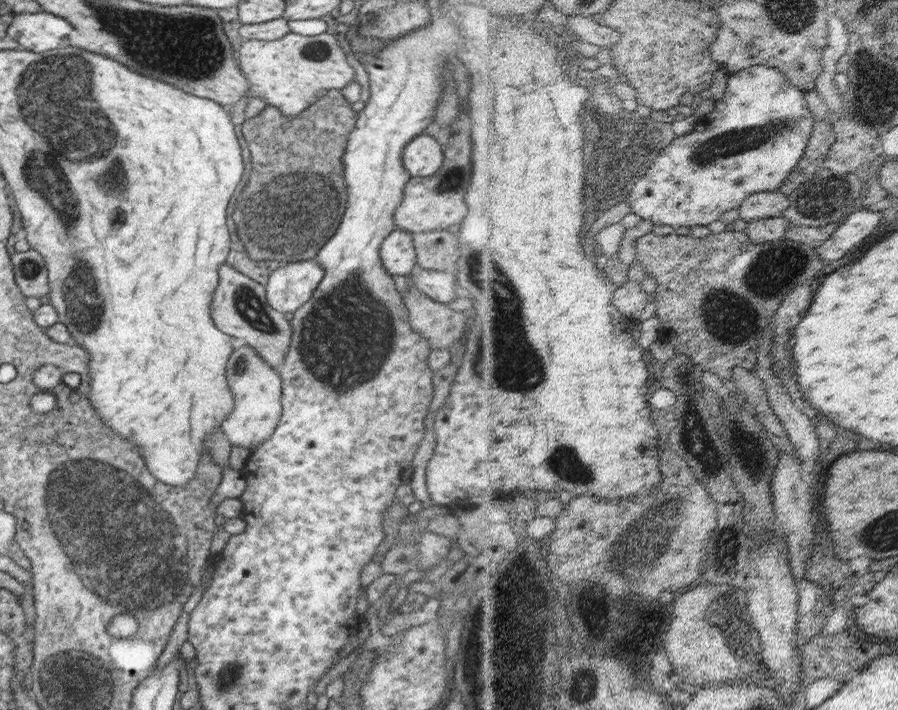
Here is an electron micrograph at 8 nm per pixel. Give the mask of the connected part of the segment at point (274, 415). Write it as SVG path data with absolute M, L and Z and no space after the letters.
M246 346L232 352L227 366L226 378L233 392L234 407L229 416L221 422L220 430L232 446L256 447L274 432L282 416L280 372L270 368L260 355Z

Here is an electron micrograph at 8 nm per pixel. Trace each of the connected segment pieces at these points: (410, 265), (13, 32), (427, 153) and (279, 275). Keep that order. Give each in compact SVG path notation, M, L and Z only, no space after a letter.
M395 228L382 241L379 247L381 261L391 275L408 276L418 268L412 238L413 233L410 231Z
M21 12L10 18L7 35L32 52L56 50L72 32L72 25L48 12Z
M418 135L404 148L403 166L411 177L432 176L442 166L443 147L431 135Z
M315 259L284 263L265 284L269 305L278 312L296 313L312 298L324 273Z

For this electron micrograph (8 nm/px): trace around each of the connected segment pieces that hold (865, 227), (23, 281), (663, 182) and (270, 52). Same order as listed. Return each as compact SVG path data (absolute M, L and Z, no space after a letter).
M865 208L854 210L849 220L840 224L836 232L822 246L817 247L821 259L826 264L832 264L844 258L848 250L856 248L882 224L882 218L882 212L873 212Z
M34 249L11 255L15 281L25 297L39 298L49 293L48 269L42 255Z
M756 65L729 75L727 92L712 113L701 118L692 133L678 136L655 160L649 173L629 189L627 197L633 212L642 219L675 228L710 227L728 210L739 209L754 193L780 190L799 167L817 125L808 92L796 86L780 67Z
M329 30L316 36L302 36L290 32L274 41L244 42L238 50L238 60L242 72L250 82L250 88L260 98L266 98L268 102L278 106L288 120L306 112L307 108L326 95L328 90L344 88L355 80L354 69L340 48L339 40L336 42L336 38L330 34L334 34L334 31Z

